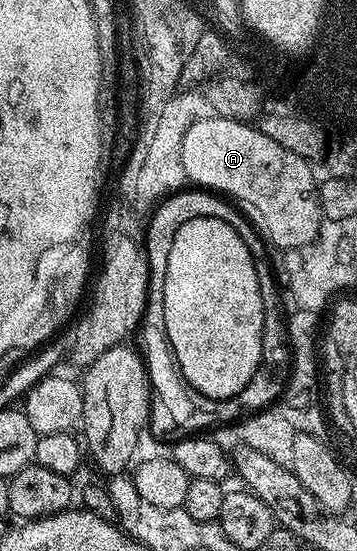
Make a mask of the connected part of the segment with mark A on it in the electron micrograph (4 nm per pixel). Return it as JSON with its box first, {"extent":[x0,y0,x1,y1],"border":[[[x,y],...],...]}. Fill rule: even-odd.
{"extent":[185,121,323,248],"border":[[[206,121],[189,132],[185,149],[185,168],[190,181],[202,189],[250,204],[252,215],[261,219],[262,236],[281,236],[281,244],[287,248],[303,246],[305,236],[317,230],[315,224],[320,224],[323,217],[319,186],[309,170],[310,163],[272,141],[252,124]]]}

